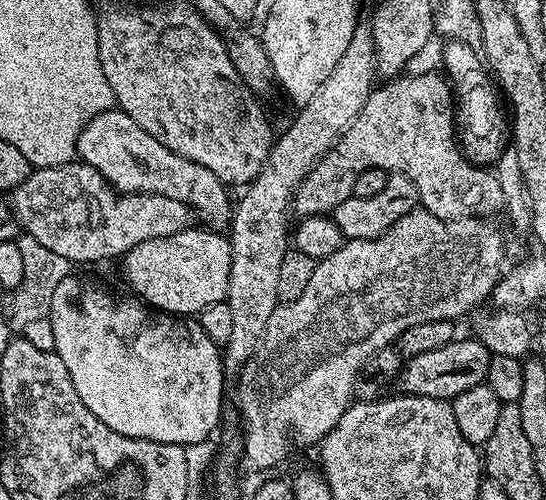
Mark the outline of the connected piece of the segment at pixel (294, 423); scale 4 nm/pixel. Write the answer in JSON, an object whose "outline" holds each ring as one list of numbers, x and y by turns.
{"outline":[[417,206,408,212,394,226,390,226,378,238,366,238,365,240,345,239,344,245,330,258,322,258,316,262,314,275,310,278,310,283,306,286,306,291,300,297,287,302,277,304,274,314,270,314,270,322,266,322,264,337,261,338,259,346,256,348,256,355,253,359,244,363,236,384,236,408,240,411,240,420,244,423,242,427,242,460,252,468,272,468,275,464,280,464,284,460,284,455,291,450,292,444,312,444,319,445,330,430,342,418,342,414,348,409,348,405,353,403,356,392,356,380,360,376,360,371,364,365,372,359,378,350,395,345,396,340,410,326,418,326,422,322,438,322,439,320,459,321,459,316,464,316,475,304,487,301,492,295,494,286,500,281,502,267,504,264,504,240,500,237,500,232,492,224,487,224,484,218,465,218,463,220,443,220,434,218,434,214,425,212,423,208]]}

